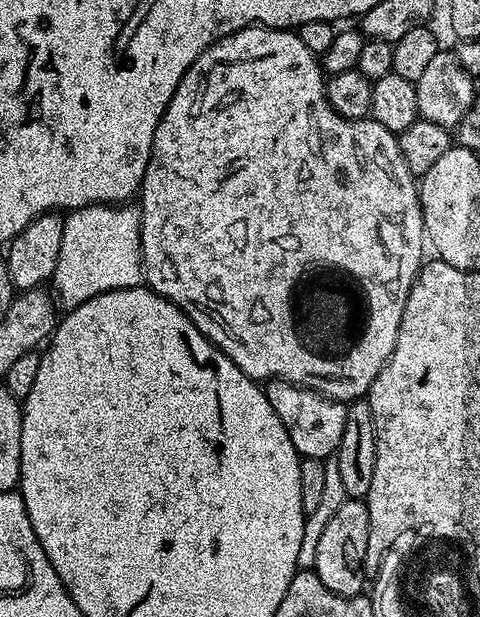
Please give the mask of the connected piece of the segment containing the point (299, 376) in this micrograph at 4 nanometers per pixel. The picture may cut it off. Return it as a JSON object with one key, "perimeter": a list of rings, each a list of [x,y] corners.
{"perimeter":[[[263,26],[243,28],[234,34],[230,34],[226,38],[214,41],[205,52],[198,54],[198,58],[192,63],[190,70],[186,70],[182,82],[178,82],[178,90],[174,90],[174,98],[170,98],[170,102],[158,122],[158,130],[154,130],[152,153],[148,159],[148,165],[144,171],[144,181],[141,182],[138,193],[138,207],[140,210],[140,259],[144,261],[144,280],[146,281],[147,287],[180,307],[198,326],[201,334],[205,336],[211,344],[215,344],[217,348],[223,350],[234,362],[234,366],[238,366],[238,370],[245,372],[251,380],[257,382],[285,380],[291,384],[301,384],[303,388],[312,388],[316,392],[321,392],[324,396],[329,396],[331,400],[351,402],[367,397],[368,387],[374,382],[374,378],[378,378],[382,366],[386,366],[390,354],[394,350],[394,342],[398,338],[398,326],[402,322],[402,310],[406,306],[406,298],[410,294],[412,284],[416,281],[416,276],[420,273],[422,267],[422,261],[425,259],[424,248],[426,252],[426,237],[424,235],[424,215],[420,209],[418,180],[406,166],[406,158],[402,158],[402,150],[400,149],[400,141],[397,133],[386,130],[386,126],[382,126],[371,118],[362,120],[347,120],[346,118],[342,118],[333,110],[330,102],[326,98],[325,83],[326,73],[321,61],[310,50],[306,50],[302,38],[292,30],[266,28]]]}

